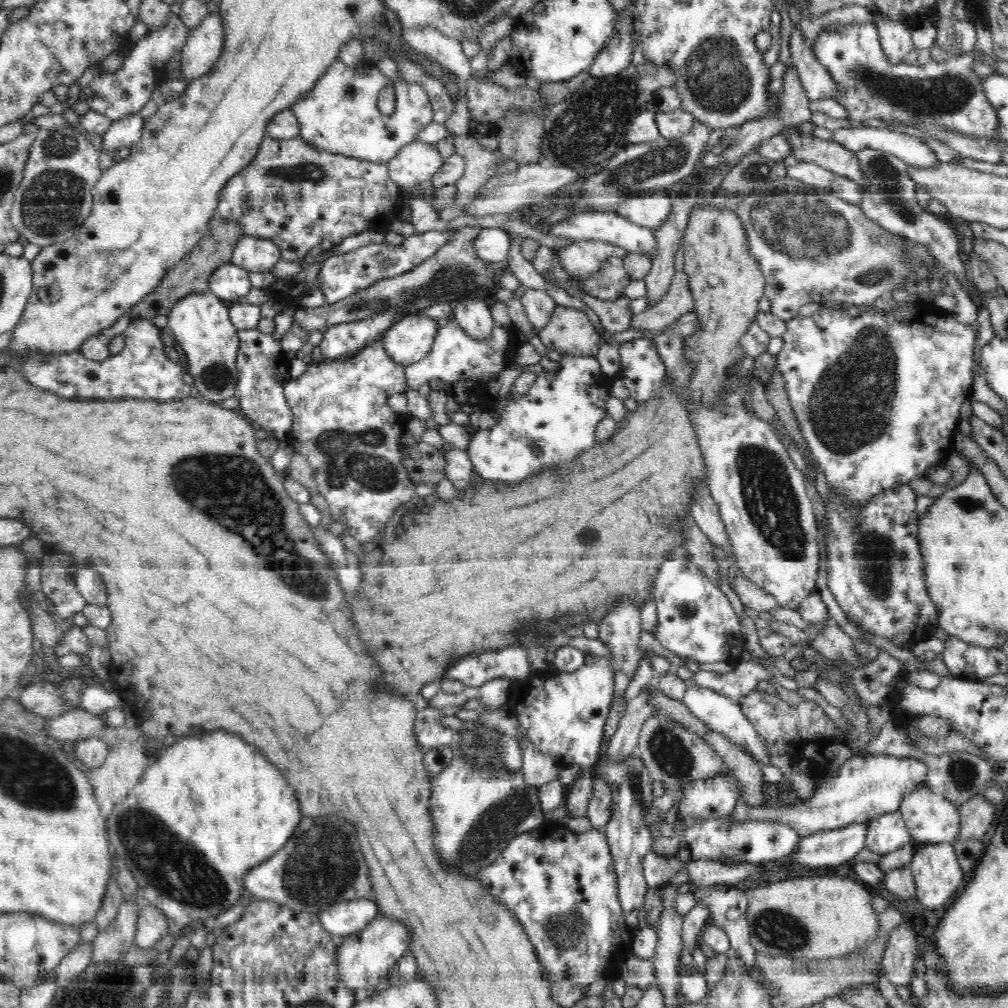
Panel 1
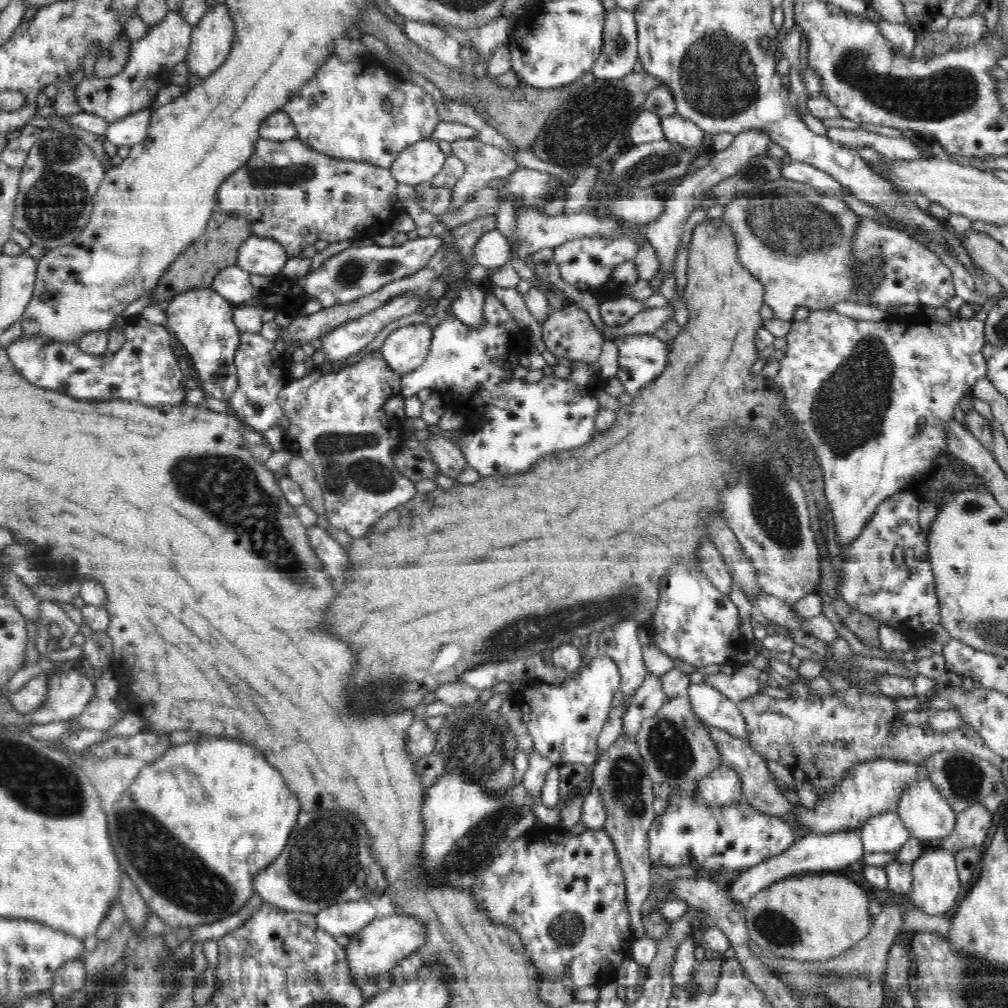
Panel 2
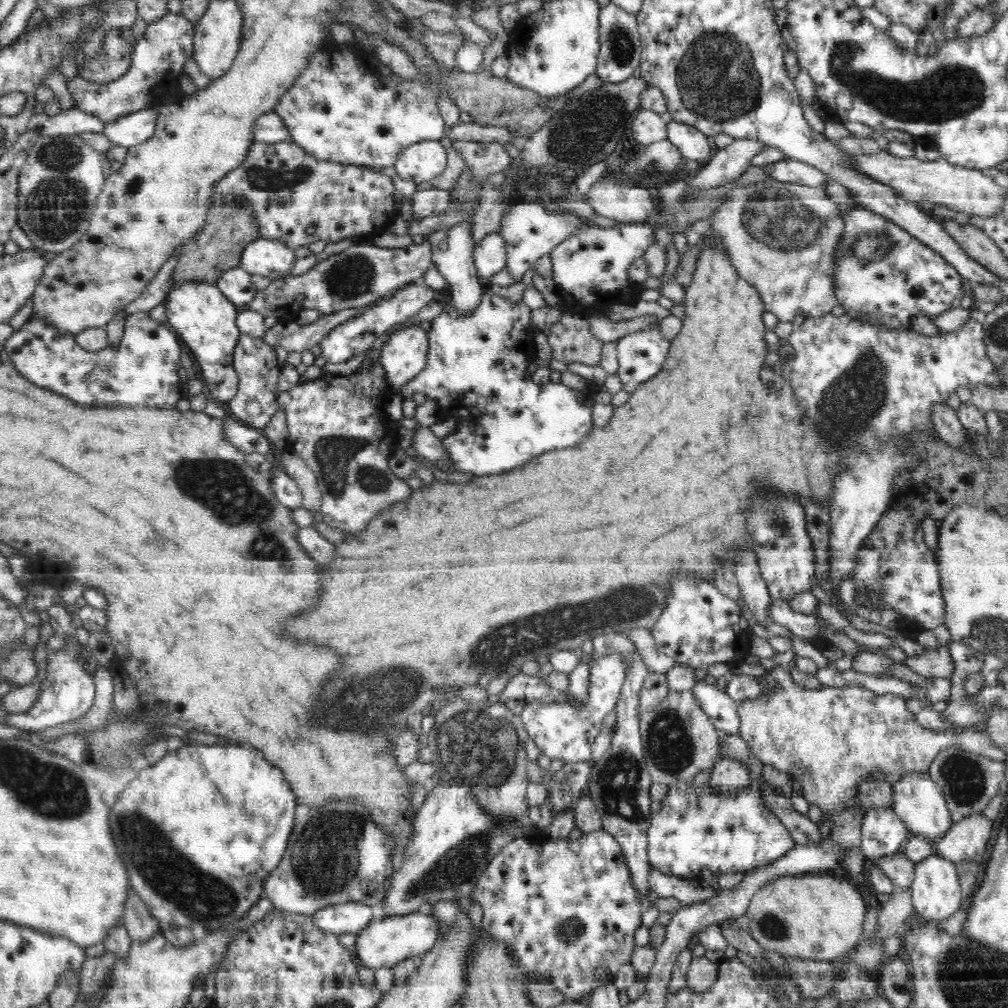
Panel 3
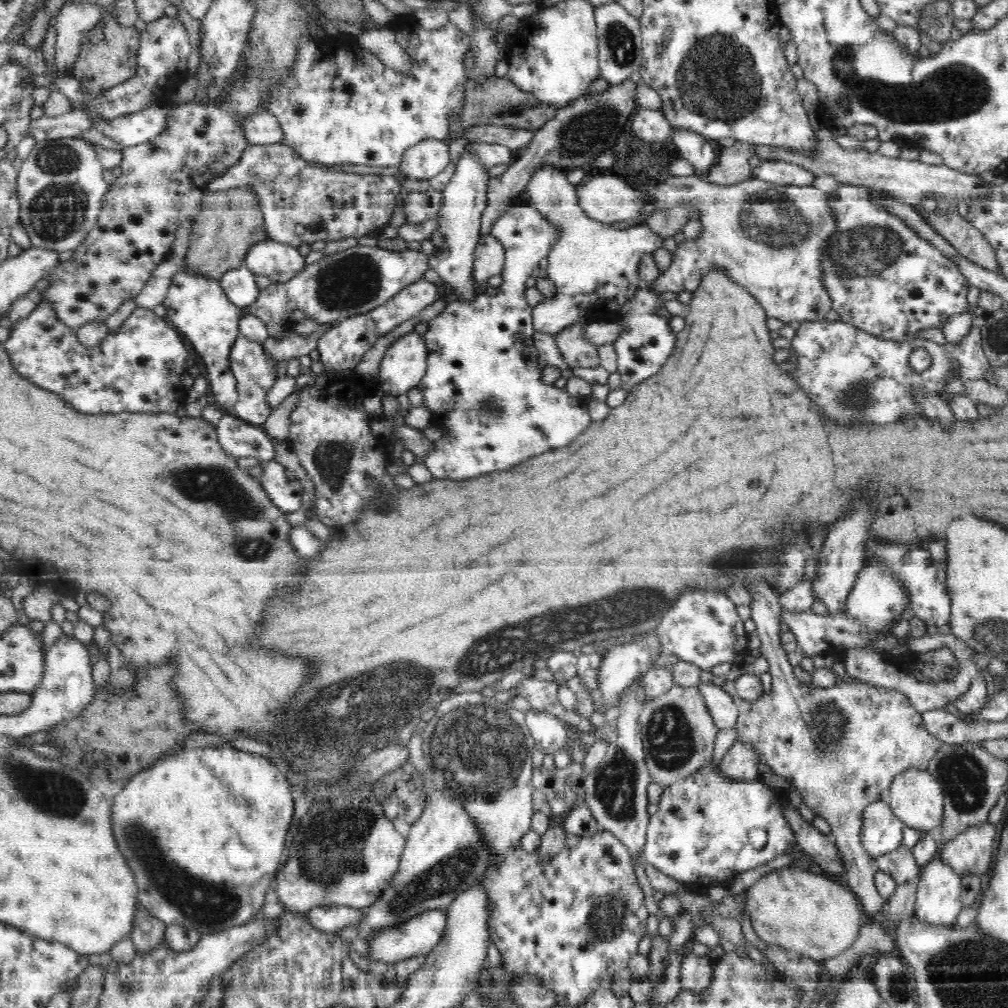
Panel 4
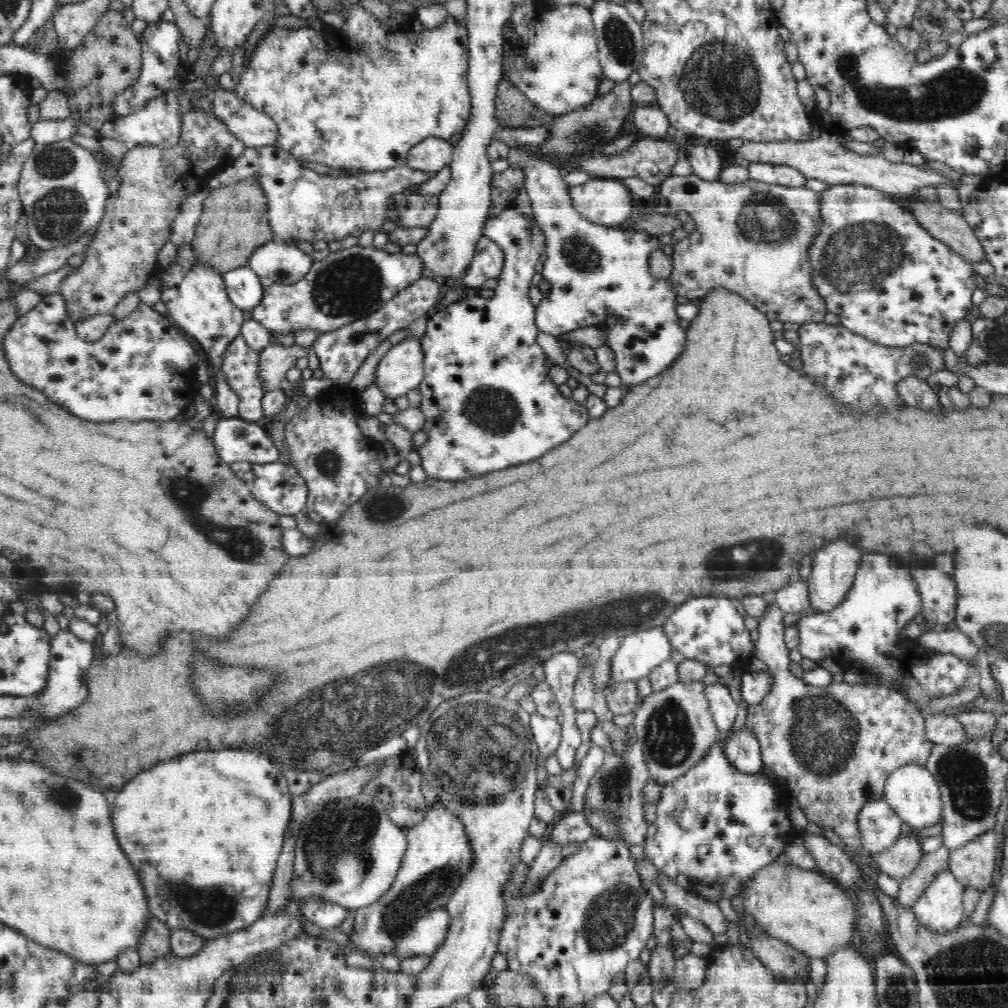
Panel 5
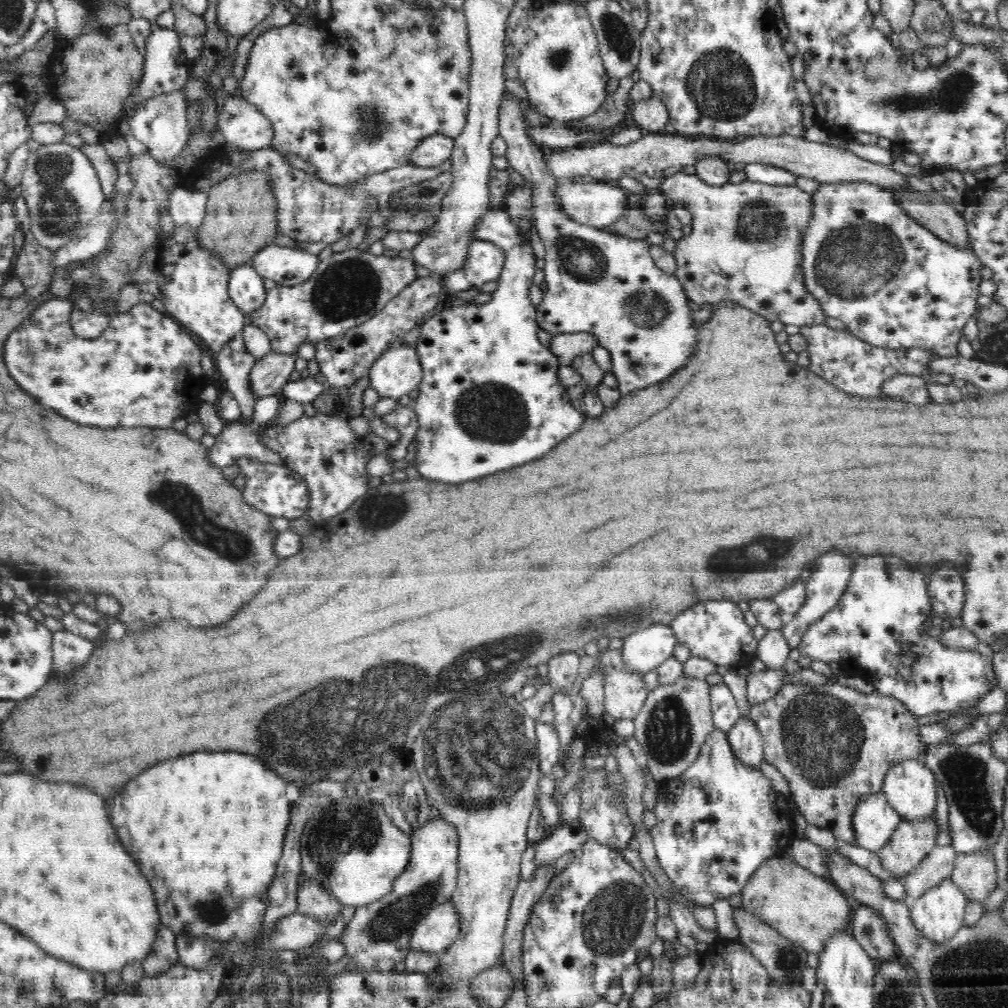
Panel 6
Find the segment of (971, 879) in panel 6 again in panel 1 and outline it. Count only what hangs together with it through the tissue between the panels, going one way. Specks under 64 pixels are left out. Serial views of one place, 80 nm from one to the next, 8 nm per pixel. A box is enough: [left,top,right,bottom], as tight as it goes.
[958,795,996,840]

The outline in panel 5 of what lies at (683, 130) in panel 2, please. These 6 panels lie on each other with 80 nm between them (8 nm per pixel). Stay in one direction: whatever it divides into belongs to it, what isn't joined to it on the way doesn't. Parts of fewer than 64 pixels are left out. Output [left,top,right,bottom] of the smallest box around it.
[685,138,724,181]

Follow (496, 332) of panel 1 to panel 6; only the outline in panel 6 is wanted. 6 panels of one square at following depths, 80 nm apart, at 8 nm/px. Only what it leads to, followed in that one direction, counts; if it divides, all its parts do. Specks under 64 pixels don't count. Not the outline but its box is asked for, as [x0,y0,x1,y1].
[408,208,584,484]

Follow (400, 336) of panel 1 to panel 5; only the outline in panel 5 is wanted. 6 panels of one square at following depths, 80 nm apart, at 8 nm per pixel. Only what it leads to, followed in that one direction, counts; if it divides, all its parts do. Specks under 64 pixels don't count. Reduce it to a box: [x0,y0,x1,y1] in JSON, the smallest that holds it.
[373,337,425,399]

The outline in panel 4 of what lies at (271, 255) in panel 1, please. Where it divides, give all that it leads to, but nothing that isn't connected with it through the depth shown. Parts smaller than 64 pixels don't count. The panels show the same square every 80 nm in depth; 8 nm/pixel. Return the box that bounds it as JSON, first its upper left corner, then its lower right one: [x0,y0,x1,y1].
[243,238,307,283]

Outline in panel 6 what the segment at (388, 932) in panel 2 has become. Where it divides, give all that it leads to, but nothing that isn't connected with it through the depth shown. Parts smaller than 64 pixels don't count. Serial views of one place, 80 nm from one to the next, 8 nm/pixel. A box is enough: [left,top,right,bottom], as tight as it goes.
[411,902,461,954]

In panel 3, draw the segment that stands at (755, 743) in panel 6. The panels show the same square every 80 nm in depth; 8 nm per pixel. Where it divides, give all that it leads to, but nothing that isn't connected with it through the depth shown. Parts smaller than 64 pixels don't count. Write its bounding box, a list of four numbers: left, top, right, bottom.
[708,758,751,796]

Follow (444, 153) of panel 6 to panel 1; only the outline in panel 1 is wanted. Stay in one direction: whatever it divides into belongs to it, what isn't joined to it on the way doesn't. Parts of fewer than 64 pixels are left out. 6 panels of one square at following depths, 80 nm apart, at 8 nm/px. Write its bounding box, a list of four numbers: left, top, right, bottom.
[386,140,443,188]

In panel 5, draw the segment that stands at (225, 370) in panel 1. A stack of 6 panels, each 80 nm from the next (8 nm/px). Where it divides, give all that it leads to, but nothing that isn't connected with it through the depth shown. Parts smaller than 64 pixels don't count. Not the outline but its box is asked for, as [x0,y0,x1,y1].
[160,244,244,417]

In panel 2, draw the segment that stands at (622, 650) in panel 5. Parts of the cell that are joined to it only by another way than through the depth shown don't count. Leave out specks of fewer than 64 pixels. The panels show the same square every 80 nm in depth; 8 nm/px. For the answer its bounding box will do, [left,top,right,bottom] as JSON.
[522,653,621,767]

